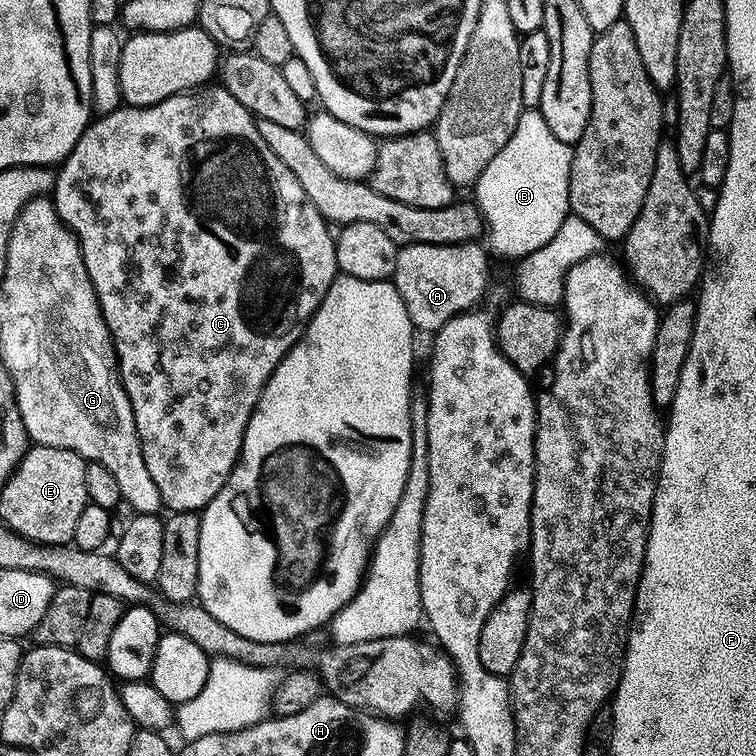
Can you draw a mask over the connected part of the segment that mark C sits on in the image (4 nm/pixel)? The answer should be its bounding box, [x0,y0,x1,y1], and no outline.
[54,86,338,513]

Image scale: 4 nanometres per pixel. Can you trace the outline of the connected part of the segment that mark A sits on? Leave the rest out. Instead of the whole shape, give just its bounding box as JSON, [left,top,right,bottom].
[394,243,488,334]

